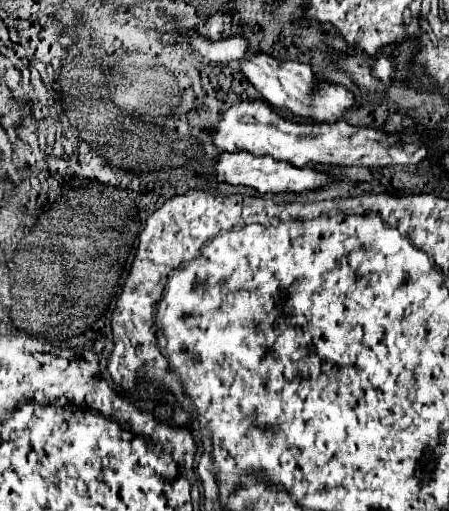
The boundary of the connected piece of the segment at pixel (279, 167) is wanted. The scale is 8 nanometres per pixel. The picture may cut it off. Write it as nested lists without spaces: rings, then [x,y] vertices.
[[[246,151],[240,153],[222,153],[222,157],[218,159],[218,179],[232,183],[232,185],[248,185],[254,187],[260,193],[282,193],[282,191],[308,191],[308,189],[318,189],[330,183],[328,175],[316,173],[310,165],[306,167],[294,167],[290,163],[284,161],[274,161],[272,157],[254,157]]]

